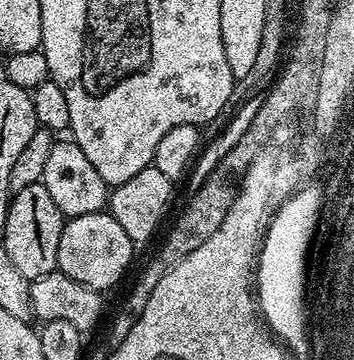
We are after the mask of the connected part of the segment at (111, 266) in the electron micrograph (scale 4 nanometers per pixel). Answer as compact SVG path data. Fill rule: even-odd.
M108 211L70 217L61 227L56 268L87 287L106 291L128 271L133 249L135 242Z

